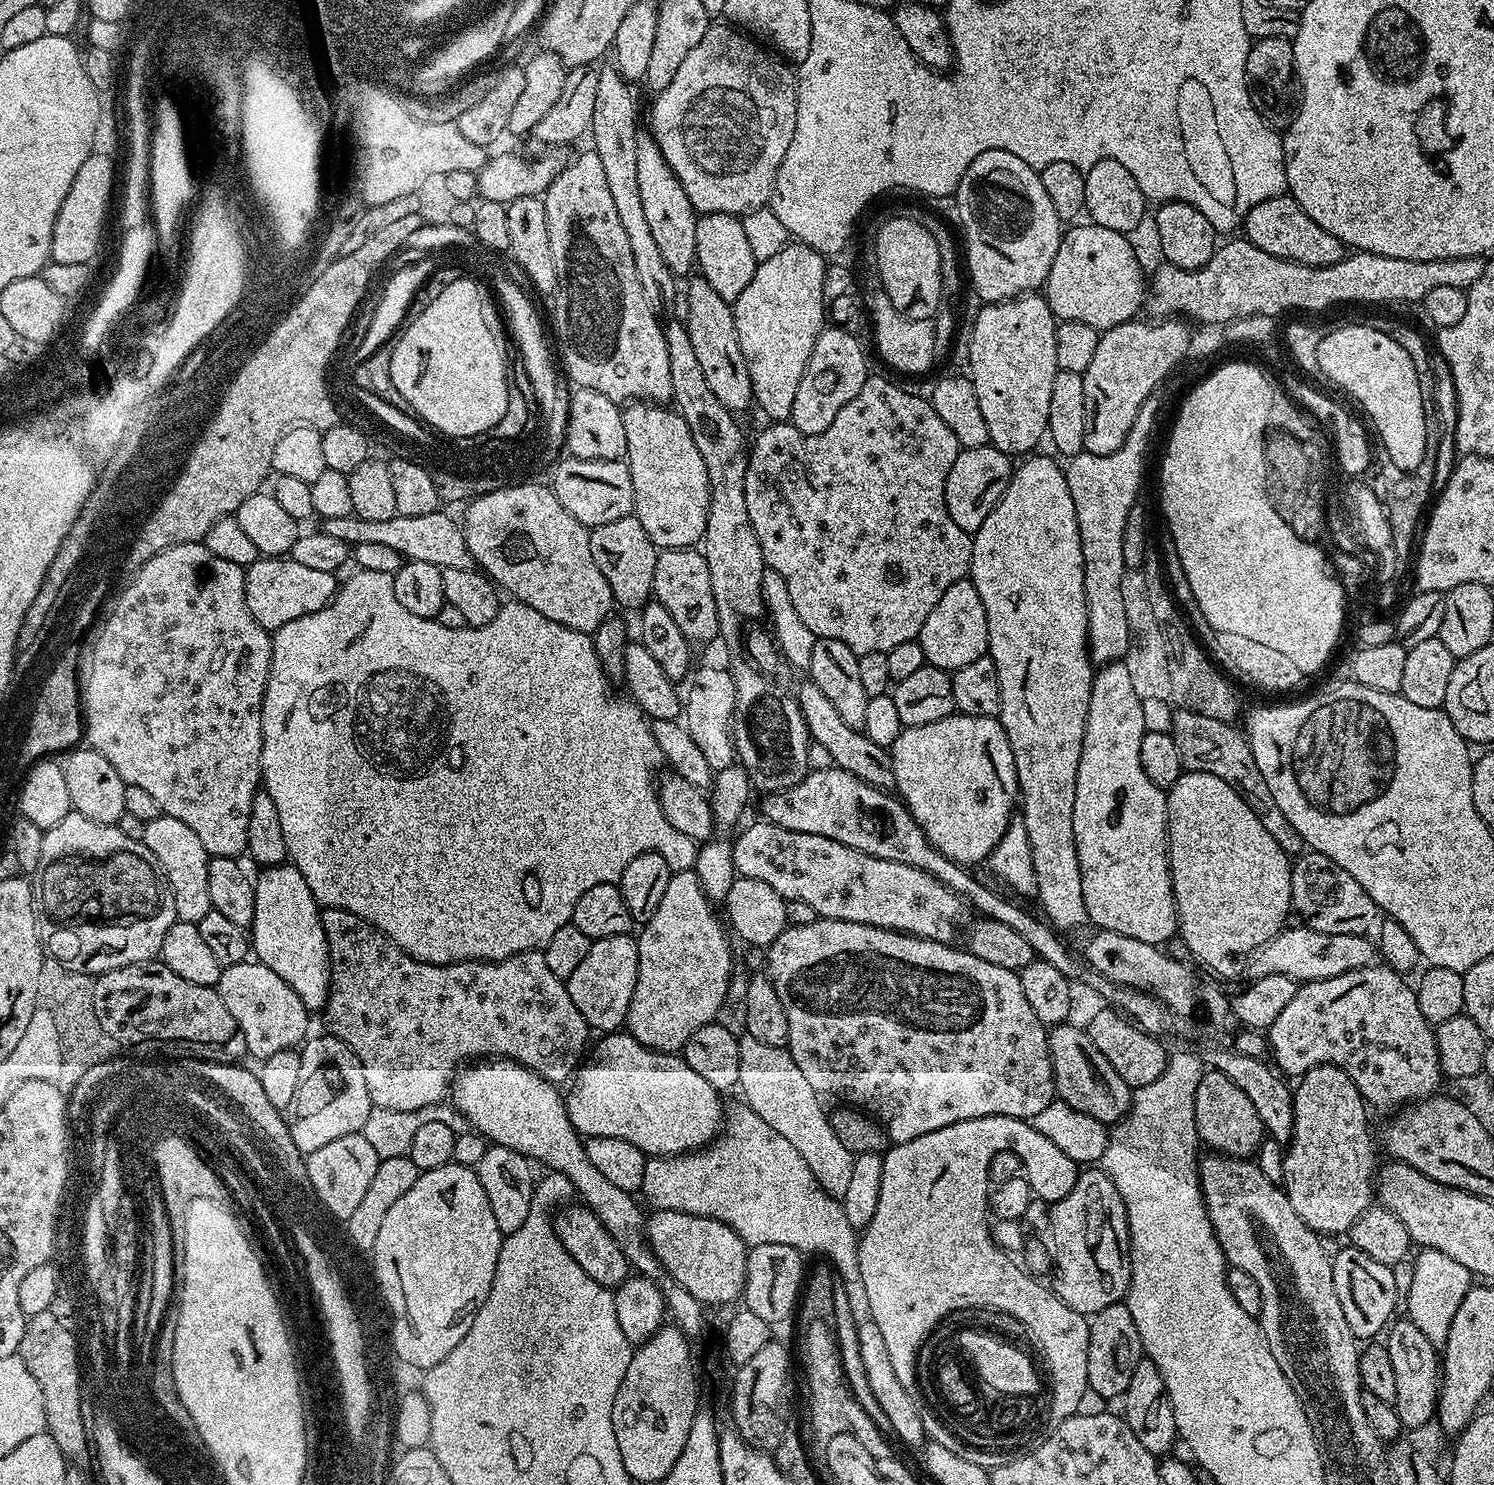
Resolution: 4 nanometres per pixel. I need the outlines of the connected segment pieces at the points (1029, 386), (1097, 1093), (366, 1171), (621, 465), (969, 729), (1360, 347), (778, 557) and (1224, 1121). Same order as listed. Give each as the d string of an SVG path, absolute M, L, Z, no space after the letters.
M1025 294L1017 296L1015 300L988 302L983 307L976 321L970 324L972 337L967 371L974 386L974 394L978 394L982 418L986 418L986 430L992 447L1002 450L1007 456L1020 458L1031 453L1035 449L1032 447L1040 439L1043 441L1048 431L1050 394L1058 371L1058 350L1054 347L1058 321L1047 299L1040 294Z
M1072 1022L1055 1025L1048 1033L1048 1049L1056 1079L1056 1094L1059 1099L1066 1102L1066 1106L1074 1106L1074 1110L1082 1110L1082 1114L1090 1114L1090 1118L1098 1118L1098 1122L1102 1122L1106 1126L1115 1126L1127 1116L1132 1108L1134 1089L1126 1082L1122 1082L1118 1070L1114 1070L1114 1066L1110 1066L1110 1062L1106 1062L1102 1050L1098 1050L1098 1046L1094 1046L1094 1042L1083 1027L1075 1028Z
M363 1132L346 1134L346 1138L334 1138L334 1142L326 1142L326 1146L321 1146L306 1156L311 1180L320 1189L323 1200L327 1201L330 1214L340 1222L347 1221L348 1216L354 1214L354 1209L362 1202L380 1161L380 1156L374 1154L374 1149L370 1147L370 1142L366 1142Z
M568 456L551 469L550 487L553 494L573 518L578 518L585 528L591 530L606 526L617 518L633 515L634 486L630 470L624 460L591 460Z
M953 714L942 718L938 722L930 722L926 726L918 726L917 728L905 728L900 736L893 742L890 755L892 757L892 769L894 770L895 791L898 793L900 800L903 801L905 807L908 808L909 814L916 819L918 826L925 832L926 838L932 843L938 851L952 859L954 863L963 866L970 864L983 865L988 857L992 855L994 846L998 846L998 842L1002 838L1002 834L1006 834L1006 826L1014 818L1015 810L1018 808L1018 797L1020 796L1020 783L1018 782L1018 774L1016 773L1016 763L1014 762L1014 754L1010 750L1010 742L1006 738L1006 730L1000 724L999 719L995 716L966 716L963 714Z
M1344 324L1341 328L1328 330L1318 347L1318 365L1322 374L1328 378L1341 393L1363 401L1365 417L1372 419L1375 435L1381 435L1388 443L1390 459L1404 468L1412 468L1420 460L1423 451L1423 432L1426 430L1426 414L1422 410L1422 390L1418 386L1418 374L1410 354L1394 342L1387 331L1371 328L1368 324Z
M872 374L869 375L867 382L862 386L862 390L858 390L858 394L854 394L854 398L850 398L850 402L846 402L846 406L842 406L842 410L838 410L834 422L830 422L830 426L826 426L826 430L822 430L822 434L807 436L798 431L791 422L772 422L767 426L769 428L762 429L757 434L756 441L753 439L750 444L748 465L746 466L746 514L750 514L750 526L754 526L754 534L762 546L764 563L771 571L777 572L782 578L782 582L786 582L786 590L790 590L790 602L794 602L794 610L798 610L798 618L802 618L802 622L806 622L806 627L818 638L838 638L838 642L846 642L846 646L850 646L850 650L854 650L857 656L870 654L871 652L888 653L894 646L902 646L902 642L917 639L922 630L922 622L926 622L930 610L934 610L934 606L938 606L938 598L942 598L942 594L946 594L946 590L950 590L950 586L954 586L954 582L965 579L972 566L972 536L964 532L962 526L958 526L958 522L954 522L954 518L950 518L950 514L946 510L946 498L944 497L946 474L950 474L950 466L954 466L954 458L958 458L961 447L958 438L954 438L950 426L946 426L946 422L942 422L942 418L938 418L931 399L924 397L923 400L922 397L915 396L914 393L907 392L906 389L899 388L898 385L891 384L890 381Z
M1215 1070L1205 1071L1202 1082L1198 1082L1198 1094L1194 1094L1194 1122L1196 1123L1196 1135L1199 1143L1204 1144L1216 1154L1225 1156L1238 1156L1241 1158L1255 1157L1260 1150L1260 1143L1266 1139L1266 1133L1262 1126L1262 1118L1258 1118L1258 1113L1254 1111L1254 1106L1250 1103L1250 1098L1226 1078L1226 1074Z

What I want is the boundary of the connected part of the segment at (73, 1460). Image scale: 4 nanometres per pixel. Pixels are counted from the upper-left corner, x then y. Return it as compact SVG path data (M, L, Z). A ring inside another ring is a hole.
M50 1310L34 1314L27 1317L18 1355L22 1362L26 1362L26 1370L34 1374L34 1382L38 1382L42 1390L46 1431L53 1435L54 1442L61 1442L59 1449L69 1465L87 1469L88 1454L90 1458L90 1431L86 1423L85 1409L81 1407L81 1354L74 1334L66 1330Z

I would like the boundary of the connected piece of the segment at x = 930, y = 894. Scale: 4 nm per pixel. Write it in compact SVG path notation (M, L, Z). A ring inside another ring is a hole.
M769 822L761 823L750 825L740 837L735 837L732 857L739 875L767 882L772 889L778 890L778 894L782 894L784 900L807 902L816 911L817 917L825 920L862 922L895 932L909 932L911 936L937 940L939 944L951 945L955 941L952 939L956 936L960 915L966 909L965 901L930 873L900 862L871 857L870 854L851 849L850 846L819 834L799 833Z

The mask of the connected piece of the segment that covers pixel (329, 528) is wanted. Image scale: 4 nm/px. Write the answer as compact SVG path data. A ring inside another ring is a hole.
M444 510L418 514L415 518L397 515L394 518L385 518L382 522L366 522L366 518L353 515L346 518L330 518L323 521L322 530L330 534L330 538L338 538L338 542L346 542L349 546L362 542L390 546L390 550L397 552L405 561L430 562L442 570L470 570L474 567L470 546L466 546L463 527L457 521L455 524Z

